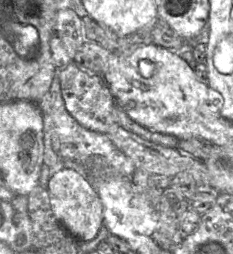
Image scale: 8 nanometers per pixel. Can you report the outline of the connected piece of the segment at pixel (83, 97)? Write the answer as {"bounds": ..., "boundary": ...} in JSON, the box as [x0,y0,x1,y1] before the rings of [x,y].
{"bounds":[58,62,119,134],"boundary":[[[73,62],[58,70],[65,107],[80,125],[102,134],[113,131],[119,126],[116,120],[118,107],[101,75],[85,70]]]}

